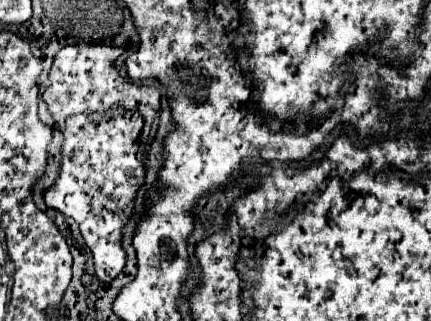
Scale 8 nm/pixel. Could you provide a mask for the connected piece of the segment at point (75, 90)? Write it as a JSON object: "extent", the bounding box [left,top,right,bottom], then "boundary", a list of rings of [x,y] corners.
{"extent":[43,44,160,284],"boundary":[[[75,44],[61,48],[49,72],[51,84],[43,92],[43,100],[51,110],[55,124],[65,136],[63,166],[57,182],[45,192],[45,202],[47,206],[59,210],[61,214],[73,218],[79,224],[81,236],[95,260],[95,274],[105,284],[115,280],[117,274],[125,268],[127,254],[121,246],[123,228],[133,214],[135,196],[145,182],[145,170],[147,170],[145,166],[147,153],[142,142],[141,130],[151,129],[160,109],[160,89],[131,84],[115,68],[115,60],[125,50],[127,50],[125,46],[105,46],[105,44]]]}

